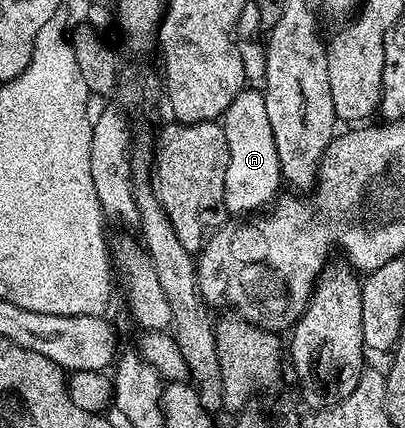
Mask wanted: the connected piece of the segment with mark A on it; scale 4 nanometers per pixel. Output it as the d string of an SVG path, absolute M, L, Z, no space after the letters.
M244 87L237 99L229 103L222 115L221 124L225 139L229 139L229 171L225 171L225 207L231 215L251 215L247 213L261 208L262 205L270 206L276 200L280 192L279 185L281 186L277 143L273 143L273 127L269 127L269 114L265 111L262 92L255 87Z

